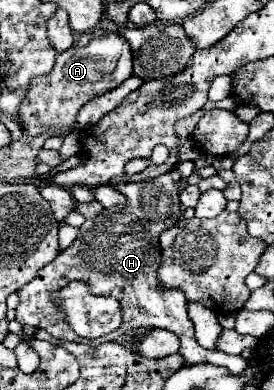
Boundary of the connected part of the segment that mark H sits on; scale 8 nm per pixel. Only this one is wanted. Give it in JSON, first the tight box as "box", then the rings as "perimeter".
{"box":[16,170,246,374],"perimeter":[[[170,170],[158,178],[142,182],[110,182],[120,194],[124,194],[124,206],[112,206],[102,210],[94,220],[86,220],[78,228],[78,236],[72,246],[60,252],[48,266],[44,266],[32,282],[20,288],[20,304],[16,308],[16,318],[20,324],[30,324],[50,332],[54,338],[70,342],[88,342],[80,338],[70,324],[64,320],[64,314],[56,308],[52,294],[56,288],[68,286],[72,280],[82,280],[88,284],[94,296],[112,296],[122,304],[122,324],[116,334],[126,334],[138,328],[162,328],[174,332],[180,338],[180,354],[186,364],[216,364],[226,366],[232,374],[242,374],[246,360],[242,356],[218,354],[202,348],[192,330],[192,320],[188,318],[184,292],[178,288],[164,288],[158,282],[160,266],[160,246],[158,238],[164,230],[174,226],[180,220],[182,204],[178,198],[180,192],[180,174]]]}

